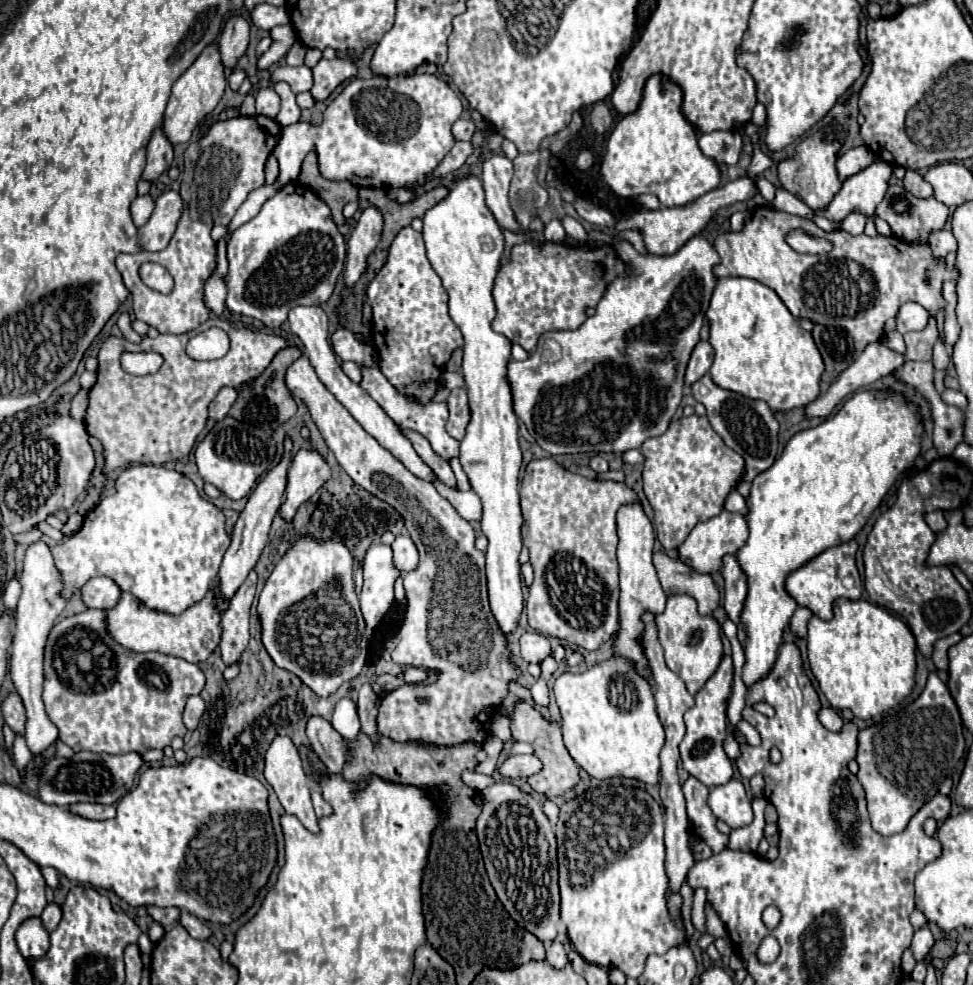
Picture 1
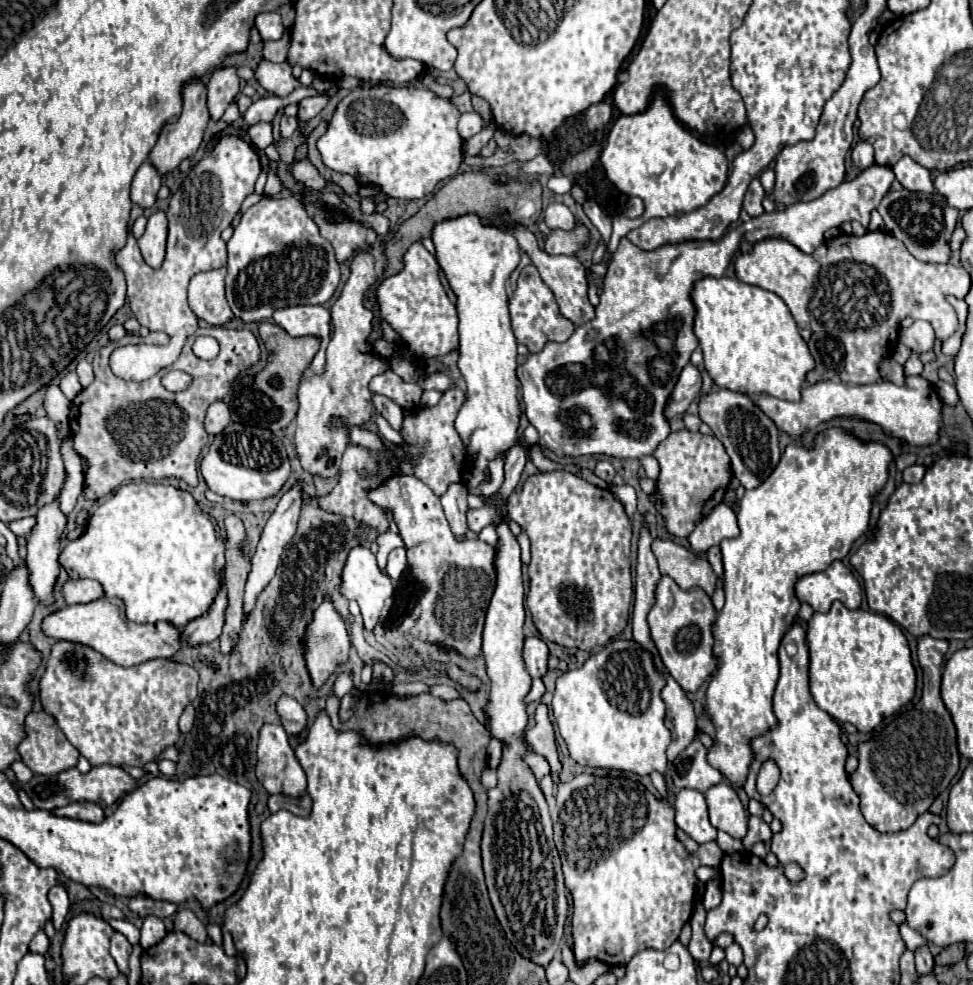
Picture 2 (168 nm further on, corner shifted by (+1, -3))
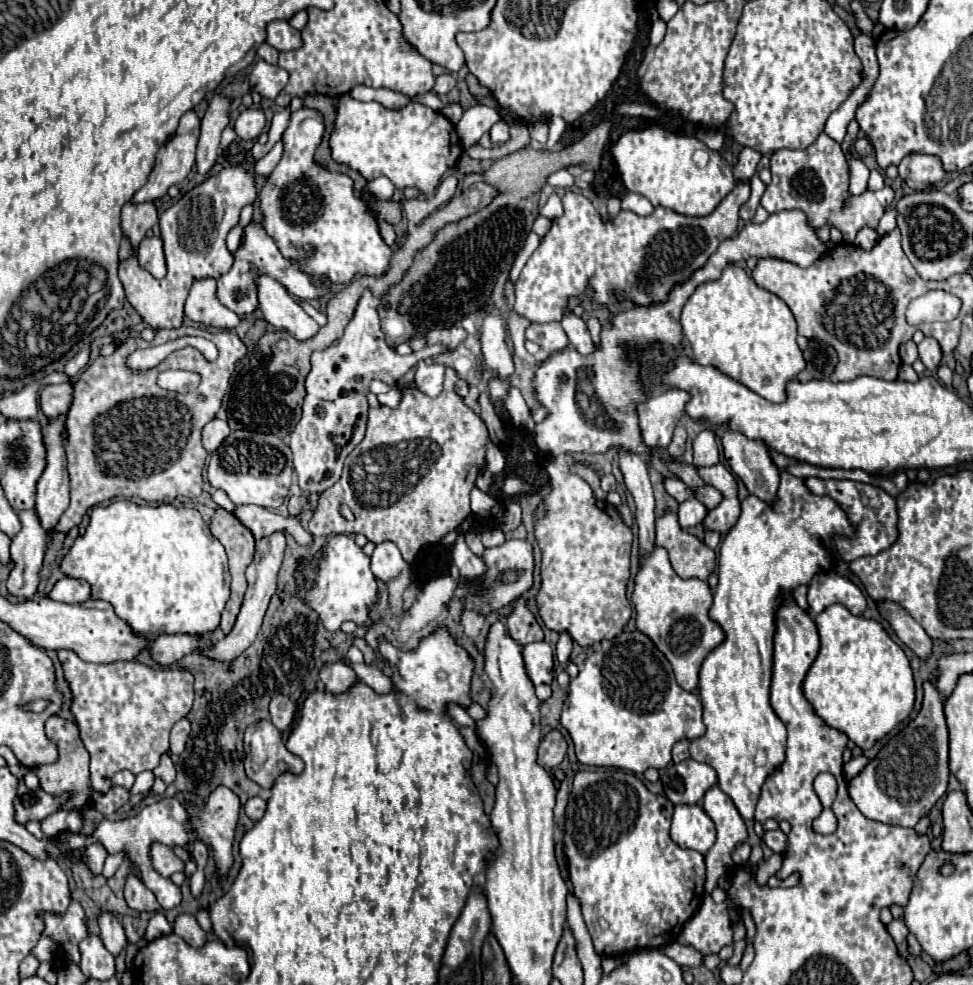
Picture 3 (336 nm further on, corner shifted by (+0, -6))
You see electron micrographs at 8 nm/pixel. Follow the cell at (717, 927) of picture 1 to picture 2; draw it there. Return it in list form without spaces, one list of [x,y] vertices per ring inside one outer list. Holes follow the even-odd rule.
[[[716,870],[716,876],[714,876],[710,882],[706,882],[706,892],[704,892],[704,896],[702,896],[702,904],[704,904],[706,912],[708,912],[708,910],[716,908],[716,906],[720,904],[720,900],[722,900],[722,888],[720,888],[720,872]]]

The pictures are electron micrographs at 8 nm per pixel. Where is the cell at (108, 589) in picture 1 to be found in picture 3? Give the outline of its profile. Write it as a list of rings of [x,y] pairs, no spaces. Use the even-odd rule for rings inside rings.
[[[63,577],[55,583],[49,597],[59,603],[85,603],[89,599],[89,591],[91,591],[91,587],[85,581],[73,579],[73,577]]]

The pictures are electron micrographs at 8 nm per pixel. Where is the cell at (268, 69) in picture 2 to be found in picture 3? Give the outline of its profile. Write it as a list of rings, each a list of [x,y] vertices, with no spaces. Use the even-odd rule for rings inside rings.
[[[259,59],[249,75],[249,83],[251,91],[257,91],[267,99],[275,99],[281,93],[281,89],[287,85],[287,71]]]

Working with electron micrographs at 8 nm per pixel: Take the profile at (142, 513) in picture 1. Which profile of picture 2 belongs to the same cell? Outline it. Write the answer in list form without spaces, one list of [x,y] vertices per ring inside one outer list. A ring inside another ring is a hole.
[[[136,480],[97,501],[86,532],[68,542],[68,546],[60,552],[60,564],[68,576],[98,580],[104,586],[106,596],[118,596],[124,600],[126,618],[140,624],[166,620],[182,628],[196,616],[202,616],[216,596],[220,570],[226,562],[226,542],[218,532],[218,522],[200,510],[188,490],[160,482]]]

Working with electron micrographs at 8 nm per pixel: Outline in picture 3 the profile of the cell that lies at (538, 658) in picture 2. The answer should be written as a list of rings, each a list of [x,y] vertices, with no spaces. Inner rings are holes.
[[[545,641],[529,643],[523,647],[525,671],[533,685],[553,681],[553,649]]]

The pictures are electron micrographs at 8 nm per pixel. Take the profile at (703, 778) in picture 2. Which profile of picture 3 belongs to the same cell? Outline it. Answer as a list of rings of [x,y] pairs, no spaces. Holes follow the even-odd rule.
[[[687,759],[661,771],[661,781],[665,785],[663,793],[673,805],[695,805],[717,783],[717,775],[707,763]]]

